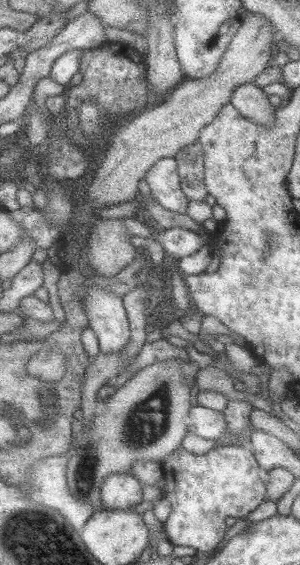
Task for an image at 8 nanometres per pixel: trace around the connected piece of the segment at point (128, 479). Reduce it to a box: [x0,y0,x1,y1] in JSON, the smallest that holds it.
[101,473,142,511]

